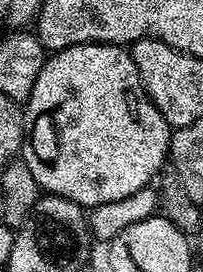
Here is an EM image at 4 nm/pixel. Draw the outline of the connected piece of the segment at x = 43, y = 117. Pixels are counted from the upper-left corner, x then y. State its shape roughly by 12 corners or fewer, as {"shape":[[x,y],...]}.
{"shape":[[52,52],[21,159],[84,207],[148,188],[171,125],[130,52]]}

